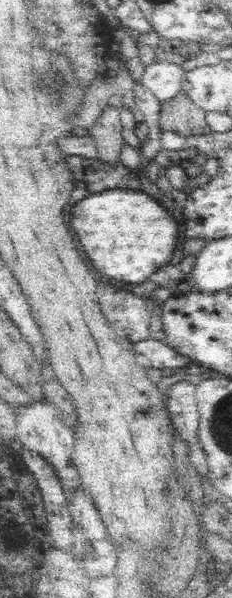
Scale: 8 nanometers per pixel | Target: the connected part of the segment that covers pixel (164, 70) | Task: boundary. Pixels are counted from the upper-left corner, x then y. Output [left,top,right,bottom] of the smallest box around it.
[141,59,186,101]

